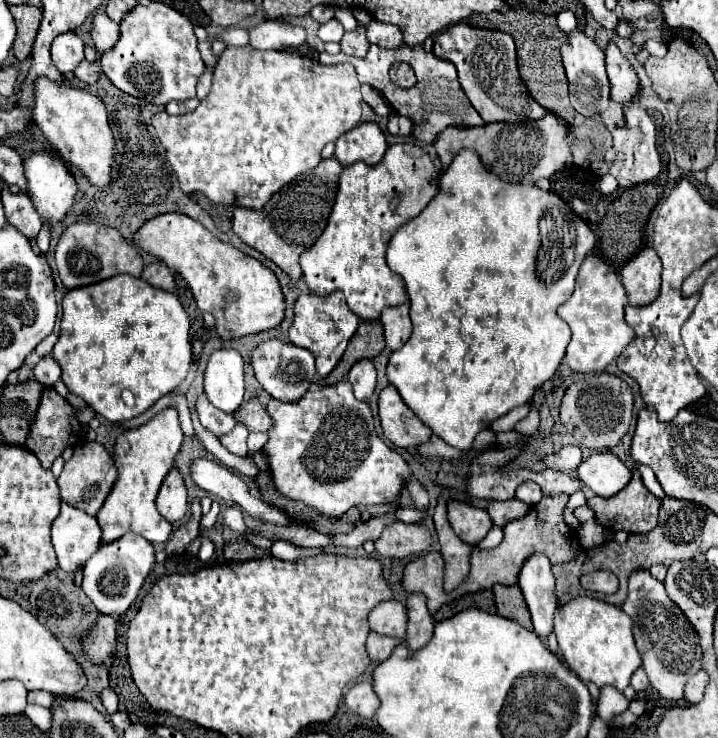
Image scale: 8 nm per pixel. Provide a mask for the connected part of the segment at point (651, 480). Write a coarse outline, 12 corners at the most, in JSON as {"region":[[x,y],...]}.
{"region":[[639,465],[643,483],[653,495],[665,499],[655,473],[645,465]]}

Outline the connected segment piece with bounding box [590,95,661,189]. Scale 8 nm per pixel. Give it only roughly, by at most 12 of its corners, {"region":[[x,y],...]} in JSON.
{"region":[[623,105],[613,163],[591,170],[611,174],[621,189],[649,183],[661,171],[655,123],[639,107]]}

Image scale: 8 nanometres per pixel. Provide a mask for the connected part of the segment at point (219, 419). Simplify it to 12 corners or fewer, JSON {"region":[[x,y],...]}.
{"region":[[205,393],[197,399],[197,413],[217,437],[229,433],[235,421],[229,413],[213,407]]}

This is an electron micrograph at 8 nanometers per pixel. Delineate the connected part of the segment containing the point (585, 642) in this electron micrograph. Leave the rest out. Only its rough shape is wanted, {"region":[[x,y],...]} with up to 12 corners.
{"region":[[577,597],[555,613],[563,663],[623,691],[641,665],[633,621]]}

